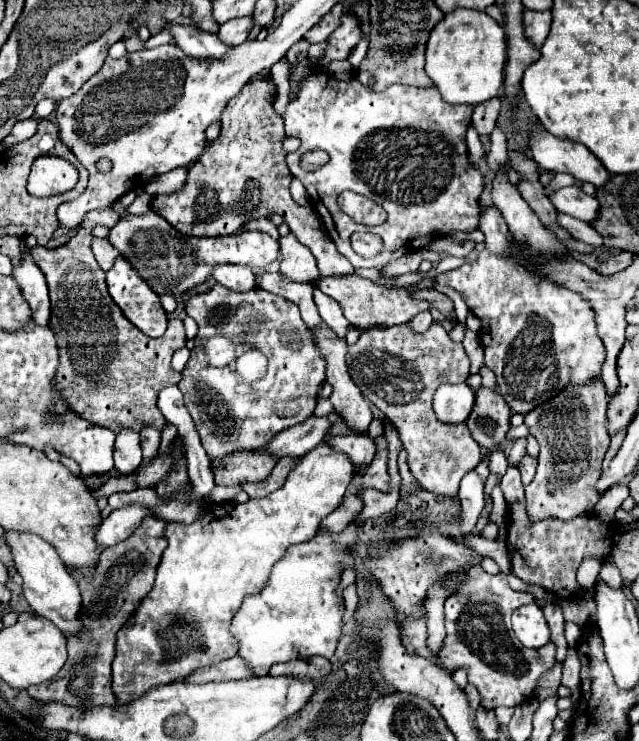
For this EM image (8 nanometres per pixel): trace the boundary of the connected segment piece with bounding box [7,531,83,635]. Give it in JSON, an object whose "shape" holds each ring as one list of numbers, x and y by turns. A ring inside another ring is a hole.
{"shape":[[7,531,7,545,13,551,15,567,23,577,23,595,29,607,37,615,49,619,55,627,59,627,63,635,77,635,83,629,83,625,79,623,81,593,75,577,67,571,57,551,41,537,29,533,17,533,17,531]]}

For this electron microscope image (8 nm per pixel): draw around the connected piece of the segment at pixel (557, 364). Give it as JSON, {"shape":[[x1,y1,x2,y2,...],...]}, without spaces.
{"shape":[[481,251,475,261,465,263,455,271,437,275,435,281,461,293,467,307,481,319,483,325,479,337,485,349,485,365,495,373,497,389,515,413,525,415,571,385,589,385,599,379,605,361,605,347,595,329,595,311,577,293,537,277,515,257,497,257,487,251]]}

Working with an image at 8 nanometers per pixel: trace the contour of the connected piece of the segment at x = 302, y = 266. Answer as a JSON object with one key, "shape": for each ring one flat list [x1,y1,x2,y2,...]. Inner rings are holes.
{"shape":[[293,233,281,237,281,269,279,273,289,279,289,281,297,281,297,283,313,283,317,281,319,269,315,265,315,257,311,255,311,251,301,245]]}

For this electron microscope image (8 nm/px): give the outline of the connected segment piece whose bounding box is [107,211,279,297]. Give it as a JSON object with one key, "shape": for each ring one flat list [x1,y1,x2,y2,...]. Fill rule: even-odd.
{"shape":[[155,211,143,215,123,213,119,223,111,227,107,241,119,251,121,257,131,261,139,277,147,279,147,285,157,295,181,295,211,277,211,269,223,263,249,265,259,271,279,257,279,243,261,231,243,231,227,237,189,237,181,235]]}

